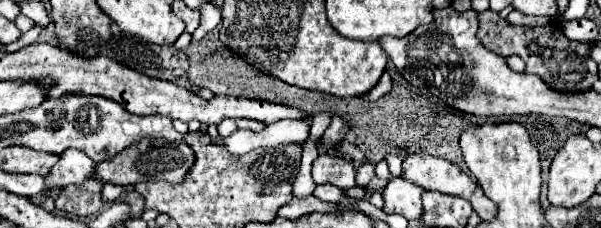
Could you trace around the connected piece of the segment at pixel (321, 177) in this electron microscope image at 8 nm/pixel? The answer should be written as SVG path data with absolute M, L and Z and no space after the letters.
M320 154L312 164L312 178L316 184L334 184L342 190L354 186L354 164L340 156Z

